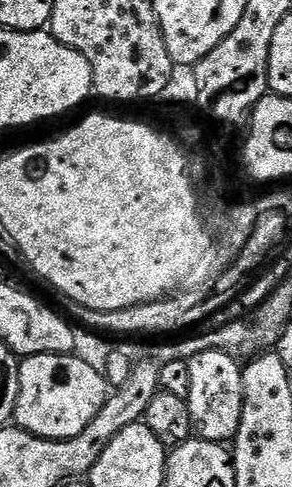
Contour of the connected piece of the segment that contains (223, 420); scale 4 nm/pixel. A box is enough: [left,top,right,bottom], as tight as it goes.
[188,349,246,442]

